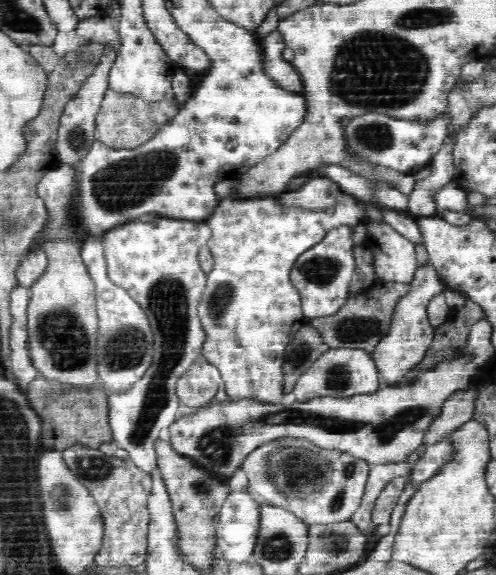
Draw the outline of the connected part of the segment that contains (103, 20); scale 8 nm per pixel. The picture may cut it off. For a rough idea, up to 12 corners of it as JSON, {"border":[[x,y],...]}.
{"border":[[108,16],[80,20],[85,42],[119,50],[118,21]]}

